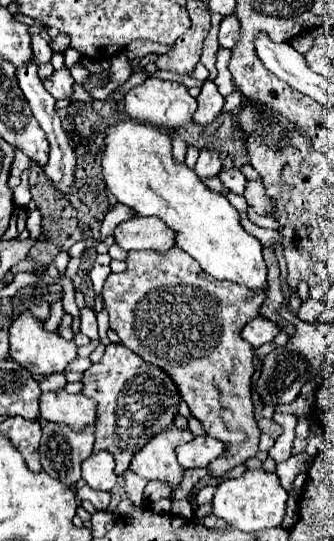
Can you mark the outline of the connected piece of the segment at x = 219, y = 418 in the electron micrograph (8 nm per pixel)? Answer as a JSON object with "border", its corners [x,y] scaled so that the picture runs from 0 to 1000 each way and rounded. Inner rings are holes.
{"border":[[[533,457],[503,468],[395,464],[377,475],[377,490],[377,501],[329,505],[305,534],[329,579],[329,604],[383,645],[413,652],[431,667],[479,675],[521,701],[545,738],[563,745],[575,767],[611,786],[617,800],[683,823],[677,837],[623,860],[629,882],[671,882],[689,867],[772,837],[778,793],[760,774],[754,745],[754,693],[766,686],[760,645],[719,623],[719,608],[772,582],[796,542],[623,512],[599,490]]]}

